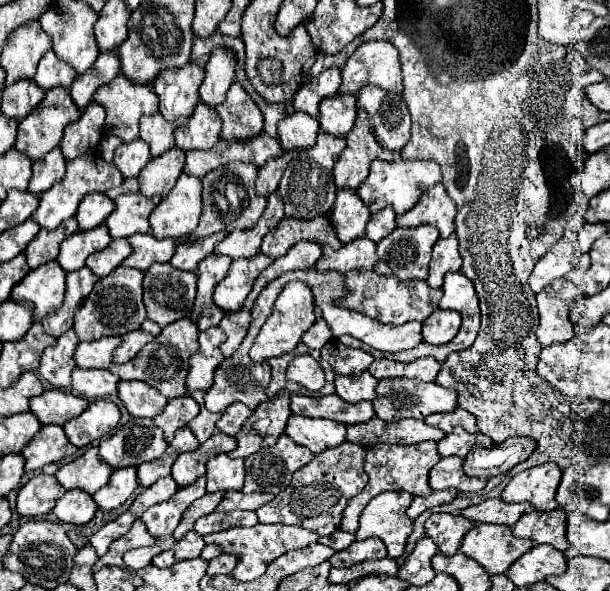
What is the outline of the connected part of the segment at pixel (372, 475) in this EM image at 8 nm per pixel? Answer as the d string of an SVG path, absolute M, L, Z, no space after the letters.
M420 442L412 446L392 446L392 444L376 444L368 448L364 470L368 474L368 484L366 488L348 502L342 514L342 524L340 528L344 532L356 532L358 530L358 516L364 510L364 506L370 502L370 498L386 492L386 490L406 490L412 496L428 496L432 492L428 484L428 472L430 468L440 460L440 454L436 450L436 442Z

